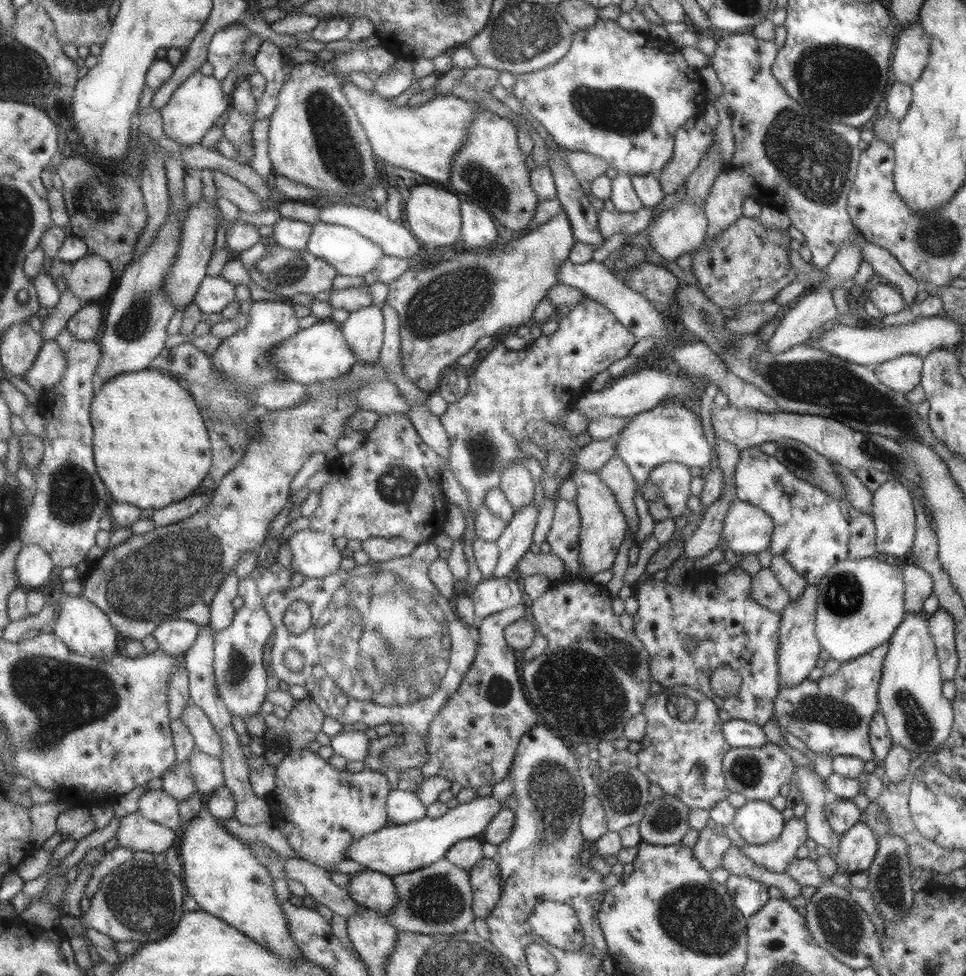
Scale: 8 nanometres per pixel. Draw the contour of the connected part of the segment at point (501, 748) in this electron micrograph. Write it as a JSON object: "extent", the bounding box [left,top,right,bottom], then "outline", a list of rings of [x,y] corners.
{"extent":[363,601,541,792],"outline":[[[525,601],[478,620],[473,631],[478,644],[475,658],[457,691],[428,724],[424,736],[428,755],[424,763],[403,770],[386,767],[380,757],[384,750],[404,742],[403,736],[391,732],[369,741],[368,755],[363,762],[365,768],[384,774],[391,789],[407,792],[415,792],[420,782],[430,776],[440,776],[457,782],[462,788],[475,789],[493,785],[508,776],[520,736],[541,721],[538,711],[526,697],[513,649],[504,639],[505,627],[525,614]]]}

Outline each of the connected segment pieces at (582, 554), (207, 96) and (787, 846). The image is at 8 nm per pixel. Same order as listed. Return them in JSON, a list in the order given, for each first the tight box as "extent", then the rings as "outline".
[{"extent":[568,468,628,579],"outline":[[[576,468],[572,469],[568,477],[576,486],[573,502],[579,514],[578,560],[585,567],[585,573],[579,573],[579,577],[590,579],[596,572],[611,569],[615,554],[628,532],[627,524],[613,491],[601,480],[597,471],[589,472]]]},{"extent":[161,71,231,146],"outline":[[[197,71],[183,81],[183,84],[175,91],[171,102],[161,112],[167,136],[187,146],[200,144],[204,135],[218,121],[222,121],[230,106],[231,100],[229,95],[223,94],[220,80]]]},{"extent":[740,817,807,873],"outline":[[[792,817],[783,825],[777,840],[765,844],[747,844],[740,850],[753,864],[775,873],[785,873],[795,850],[807,840],[803,817]]]}]

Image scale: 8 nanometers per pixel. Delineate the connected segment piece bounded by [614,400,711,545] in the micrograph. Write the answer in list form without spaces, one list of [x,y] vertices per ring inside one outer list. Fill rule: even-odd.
[[[674,400],[665,406],[655,406],[649,411],[641,412],[629,418],[627,425],[619,432],[615,439],[615,456],[623,460],[629,473],[636,482],[634,505],[637,513],[637,531],[634,533],[634,541],[638,545],[647,536],[652,534],[656,523],[648,513],[648,502],[642,497],[640,488],[648,479],[651,470],[664,463],[679,463],[685,467],[702,468],[709,466],[711,461],[711,446],[707,444],[707,438],[703,434],[700,416],[691,413],[682,404]]]

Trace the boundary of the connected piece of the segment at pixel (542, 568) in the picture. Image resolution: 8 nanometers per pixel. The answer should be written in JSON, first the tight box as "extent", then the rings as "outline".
{"extent":[514,551,565,581],"outline":[[[527,551],[515,563],[514,575],[520,576],[523,579],[525,576],[542,573],[551,581],[563,578],[565,576],[564,571],[564,562],[550,551],[538,554]]]}

